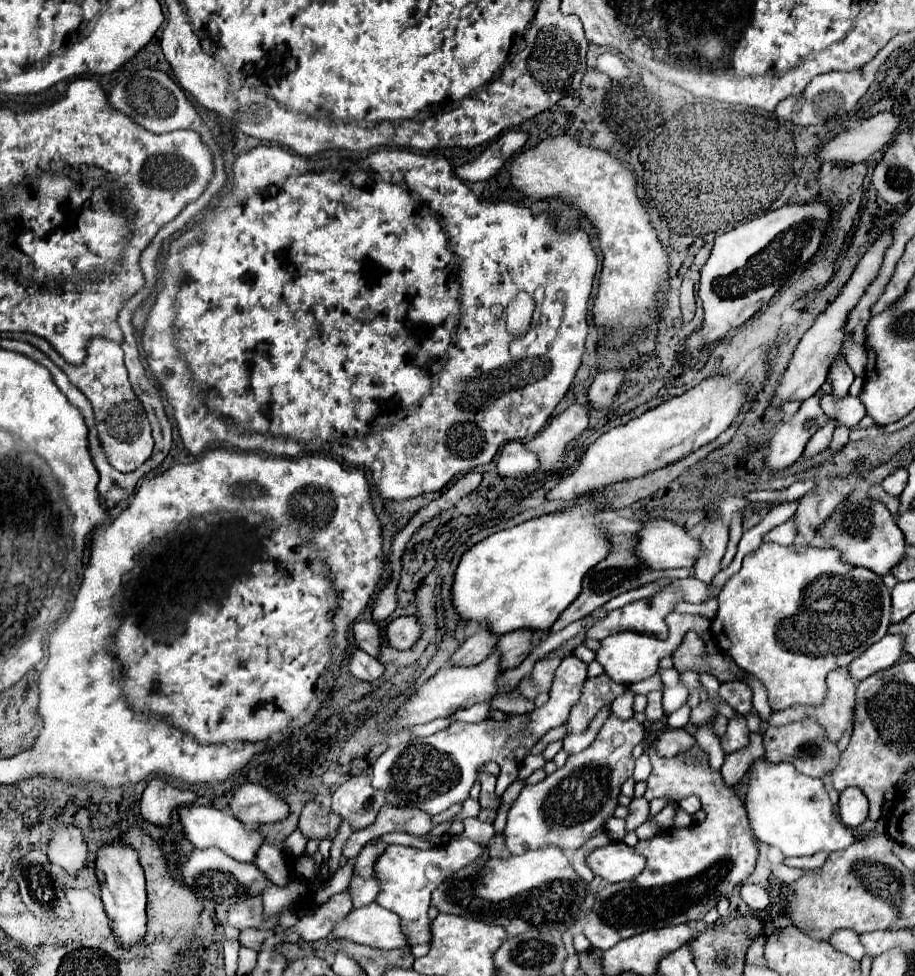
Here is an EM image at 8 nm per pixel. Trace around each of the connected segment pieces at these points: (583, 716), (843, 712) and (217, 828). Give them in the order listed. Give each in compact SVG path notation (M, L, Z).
M601 674L597 678L587 678L581 690L581 698L571 710L571 716L567 722L569 732L583 732L593 720L593 716L597 714L597 710L605 704L611 704L623 692L625 692L625 686L613 682L611 678L607 678L607 674Z
M839 668L839 670L833 670L831 674L827 674L827 688L829 690L827 690L823 704L819 704L819 706L799 704L799 706L791 706L791 708L773 712L769 718L769 724L783 726L783 724L789 724L795 720L815 718L827 730L827 736L837 742L853 718L857 686L849 678L847 670Z
M183 806L183 808L179 808L179 822L183 824L183 832L195 848L215 846L239 862L251 862L251 858L255 858L255 850L263 844L263 838L259 832L245 830L245 826L237 818L233 818L231 814L225 814L217 808Z

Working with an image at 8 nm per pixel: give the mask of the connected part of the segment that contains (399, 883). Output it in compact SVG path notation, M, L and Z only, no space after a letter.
M459 836L459 838L447 840L439 846L433 846L429 850L419 850L419 848L411 848L411 846L389 846L383 852L383 856L375 864L375 872L379 872L381 882L383 882L383 892L379 894L377 904L383 908L389 908L389 910L395 910L395 914L403 922L403 932L407 934L409 946L425 944L431 940L431 928L429 928L429 918L427 918L431 892L441 882L451 878L455 872L459 872L461 868L465 868L471 862L475 862L477 858L481 858L483 850L485 848L481 844L477 844L465 836Z

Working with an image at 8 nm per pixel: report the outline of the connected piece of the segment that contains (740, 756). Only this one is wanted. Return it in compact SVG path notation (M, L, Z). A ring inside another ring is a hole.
M755 732L749 736L751 744L731 756L725 756L725 764L721 766L721 776L727 786L737 786L743 776L747 774L749 766L753 760L765 756L765 746L763 746L763 732Z

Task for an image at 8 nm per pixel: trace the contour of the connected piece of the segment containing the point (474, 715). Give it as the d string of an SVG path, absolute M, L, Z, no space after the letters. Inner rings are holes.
M477 702L471 708L457 710L455 714L451 714L451 718L453 722L479 722L479 720L485 720L487 714L489 714L489 702Z

